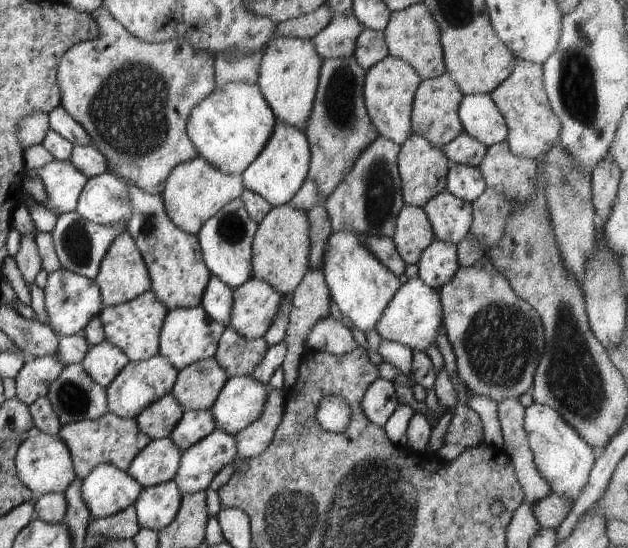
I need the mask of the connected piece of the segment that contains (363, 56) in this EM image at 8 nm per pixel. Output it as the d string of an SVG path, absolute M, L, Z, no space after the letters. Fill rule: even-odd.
M363 28L356 38L353 55L365 70L376 65L389 55L384 32Z

